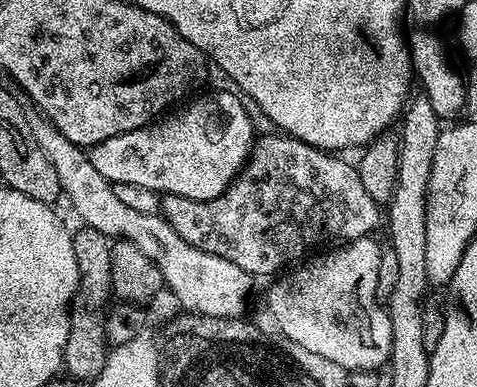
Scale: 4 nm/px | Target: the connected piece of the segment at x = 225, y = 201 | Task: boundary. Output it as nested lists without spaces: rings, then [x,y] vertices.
[[[270,131],[267,137],[259,136],[255,140],[246,164],[238,170],[234,182],[219,197],[197,201],[167,193],[161,198],[160,213],[176,231],[176,235],[192,243],[192,247],[220,255],[236,263],[236,267],[244,267],[244,271],[251,275],[277,274],[323,247],[377,234],[378,225],[380,229],[383,224],[384,213],[379,202],[374,201],[364,188],[364,183],[360,183],[357,168],[342,157],[345,156]]]

